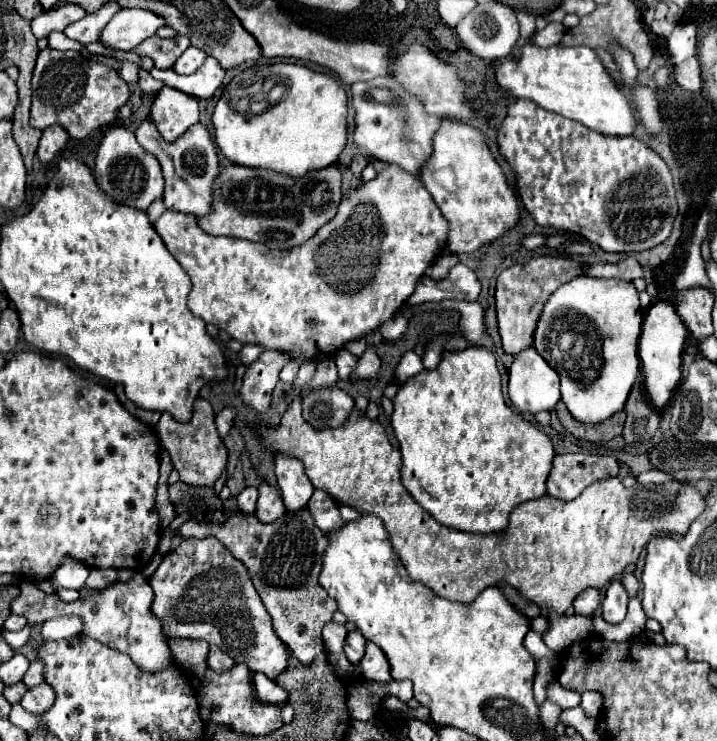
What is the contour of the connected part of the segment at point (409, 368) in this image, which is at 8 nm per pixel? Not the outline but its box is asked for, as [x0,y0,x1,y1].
[394,351,424,383]

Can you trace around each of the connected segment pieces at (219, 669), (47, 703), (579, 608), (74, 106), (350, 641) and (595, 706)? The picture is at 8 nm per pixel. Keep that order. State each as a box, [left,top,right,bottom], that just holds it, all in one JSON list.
[[208,647,232,673],[20,683,54,713],[574,589,600,617],[30,47,130,139],[344,631,366,663],[580,693,600,715]]

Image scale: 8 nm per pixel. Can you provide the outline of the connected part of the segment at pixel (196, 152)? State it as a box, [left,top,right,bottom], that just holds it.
[134,119,218,215]

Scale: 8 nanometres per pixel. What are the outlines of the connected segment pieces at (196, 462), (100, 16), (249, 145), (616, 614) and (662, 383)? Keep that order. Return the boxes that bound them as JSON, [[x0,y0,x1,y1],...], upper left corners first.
[[156,399,228,485],[64,1,122,45],[212,63,346,177],[602,579,628,623],[640,301,688,409]]

